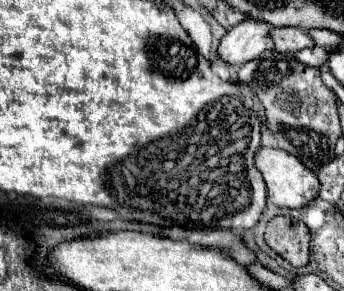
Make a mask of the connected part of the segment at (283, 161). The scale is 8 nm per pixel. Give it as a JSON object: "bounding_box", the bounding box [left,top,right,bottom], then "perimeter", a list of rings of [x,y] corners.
{"bounding_box":[256,148,318,208],"perimeter":[[[260,148],[256,152],[256,168],[262,172],[264,182],[268,186],[268,200],[278,208],[302,208],[318,196],[318,176],[288,152],[282,152],[278,148]]]}

